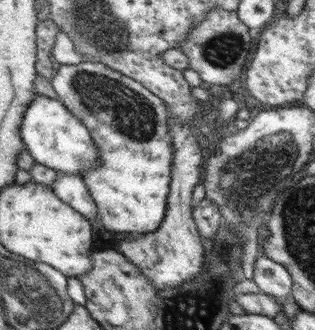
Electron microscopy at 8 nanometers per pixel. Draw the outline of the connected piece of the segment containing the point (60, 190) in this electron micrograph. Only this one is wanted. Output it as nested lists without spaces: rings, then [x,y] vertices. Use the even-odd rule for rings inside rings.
[[[58,172],[56,182],[52,184],[52,190],[62,201],[69,204],[74,210],[77,210],[90,220],[96,222],[98,220],[98,209],[94,197],[90,195],[86,183],[76,174],[66,174]]]

